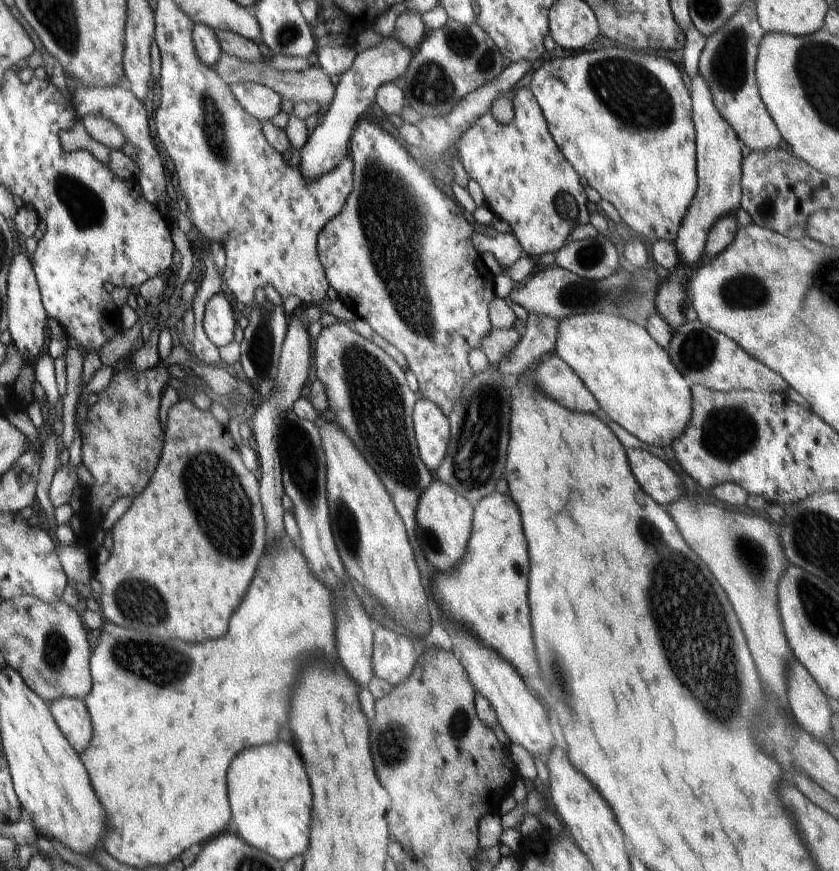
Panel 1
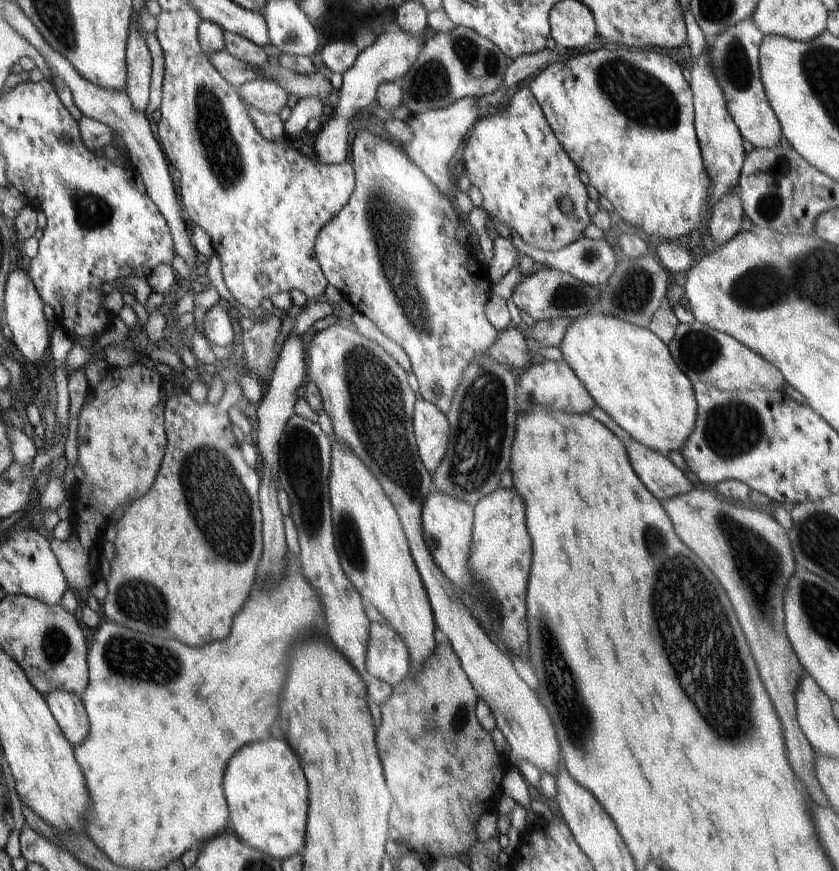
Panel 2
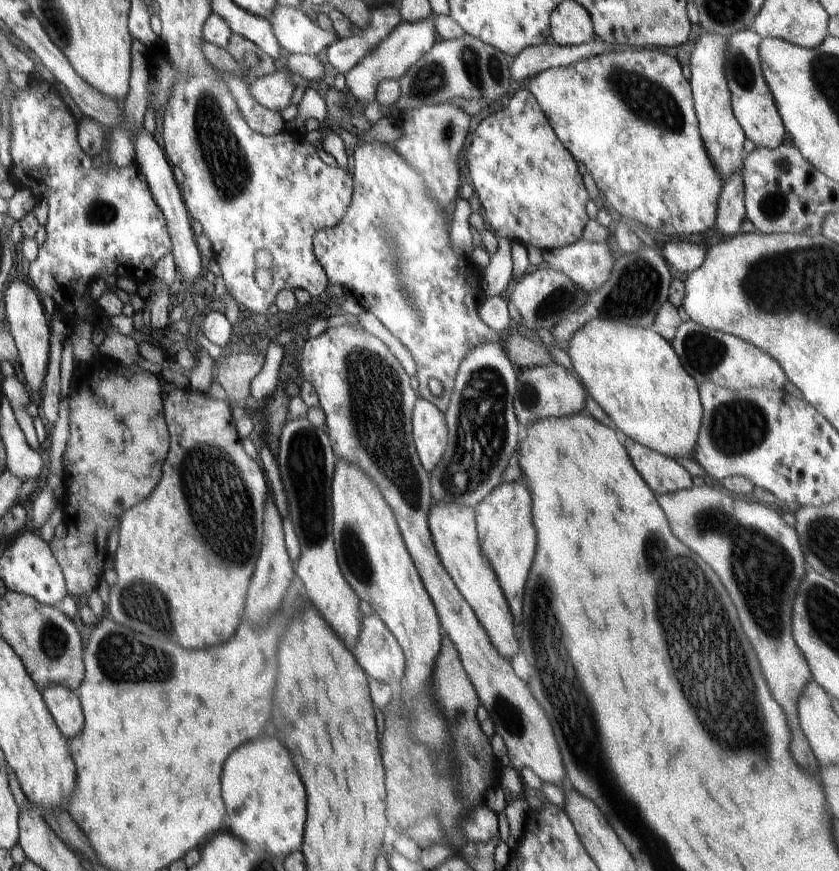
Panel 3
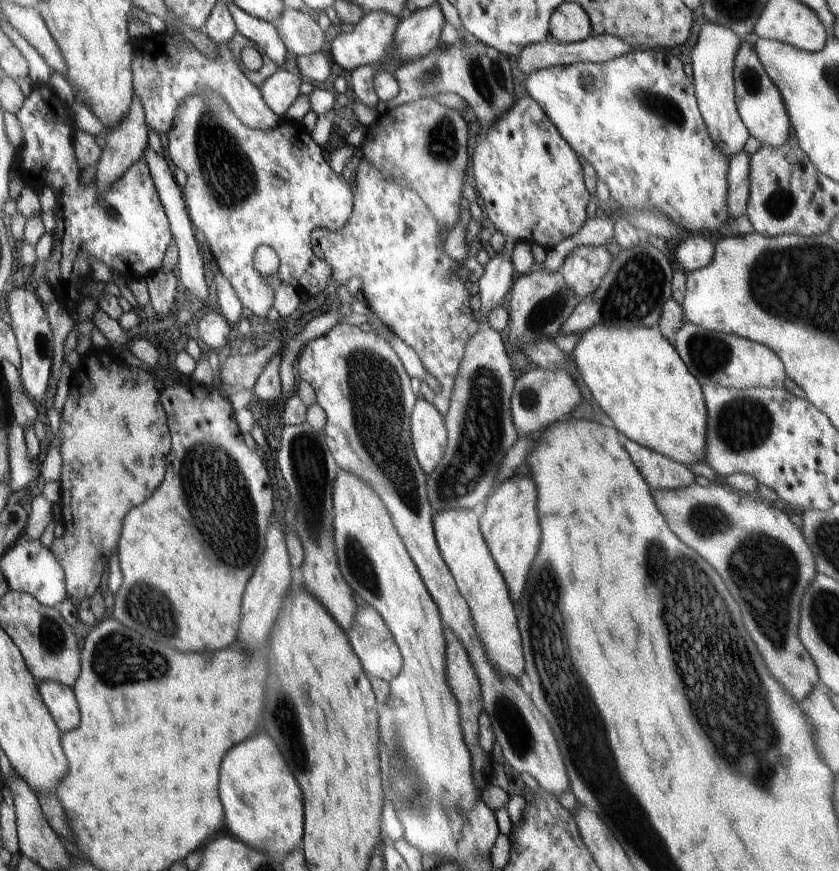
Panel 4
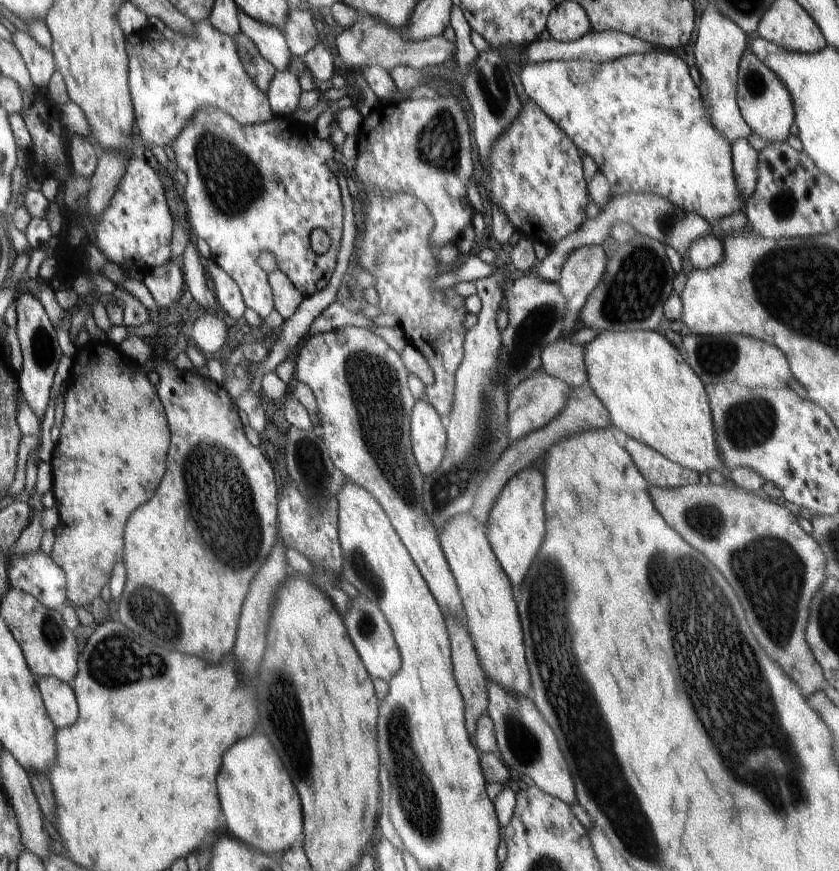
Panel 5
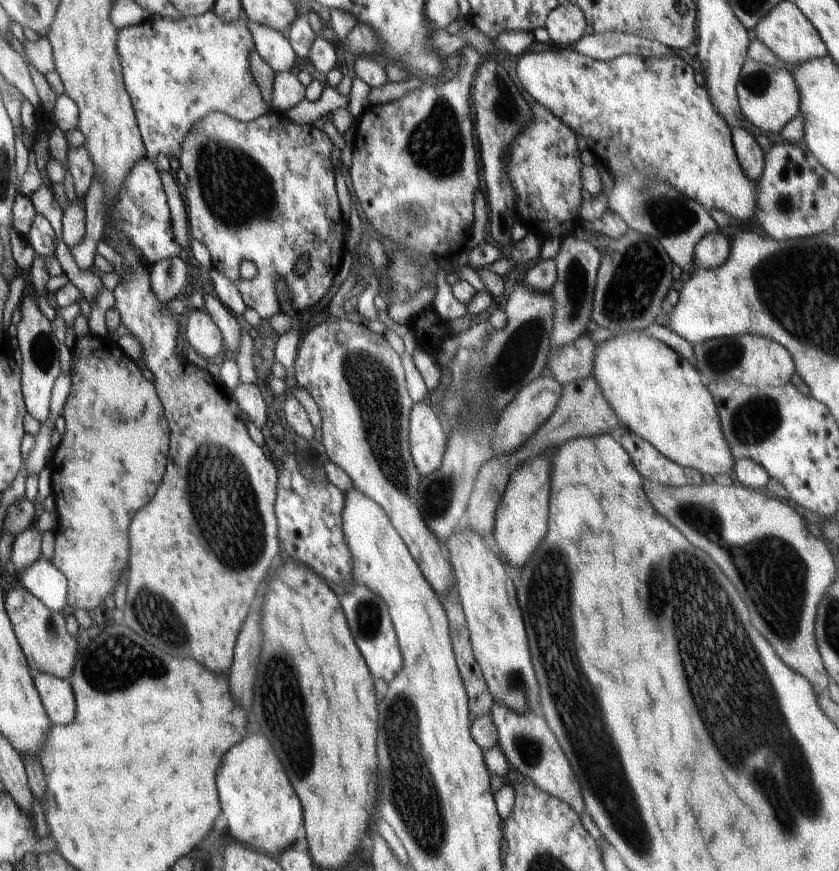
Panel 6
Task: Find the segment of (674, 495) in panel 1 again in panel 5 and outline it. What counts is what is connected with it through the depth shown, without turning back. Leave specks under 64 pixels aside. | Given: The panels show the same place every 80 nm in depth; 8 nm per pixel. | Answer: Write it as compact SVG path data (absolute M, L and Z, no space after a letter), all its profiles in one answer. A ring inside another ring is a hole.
M627 437L622 446L632 457L636 468L649 484L662 488L678 488L699 482L700 474L680 466L657 450Z

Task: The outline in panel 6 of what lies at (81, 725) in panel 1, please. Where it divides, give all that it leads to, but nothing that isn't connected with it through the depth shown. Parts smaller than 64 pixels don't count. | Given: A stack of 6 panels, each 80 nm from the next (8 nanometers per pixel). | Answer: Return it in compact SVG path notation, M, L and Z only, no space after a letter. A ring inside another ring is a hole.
M33 673L33 681L52 725L66 726L76 718L75 696L71 684L48 673Z

